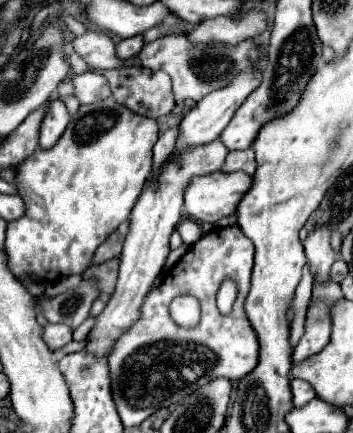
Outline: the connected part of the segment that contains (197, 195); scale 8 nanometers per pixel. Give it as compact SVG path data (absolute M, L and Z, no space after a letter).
M243 172L193 176L185 188L185 212L199 222L215 224L223 216L235 212L249 186L251 176Z

